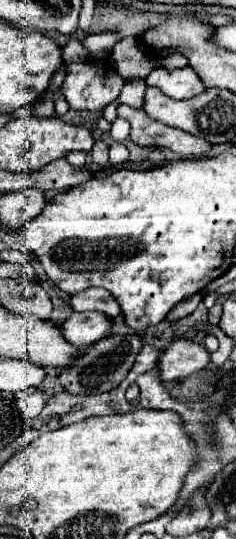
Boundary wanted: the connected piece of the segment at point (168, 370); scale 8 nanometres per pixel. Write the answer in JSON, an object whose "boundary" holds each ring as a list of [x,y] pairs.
{"boundary":[[[177,339],[171,341],[171,345],[157,359],[159,379],[165,385],[183,381],[207,369],[209,363],[209,351],[203,345],[197,345],[191,339]]]}

